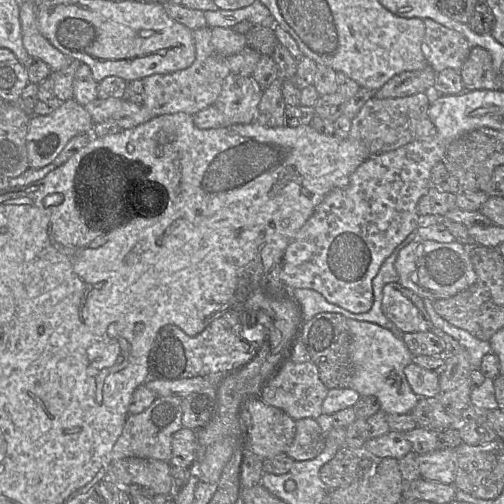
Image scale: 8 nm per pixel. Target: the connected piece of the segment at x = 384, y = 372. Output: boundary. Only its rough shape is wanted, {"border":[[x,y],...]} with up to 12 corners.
{"border":[[347,319],[350,387],[386,414],[408,414],[419,397],[404,369],[401,336]]}

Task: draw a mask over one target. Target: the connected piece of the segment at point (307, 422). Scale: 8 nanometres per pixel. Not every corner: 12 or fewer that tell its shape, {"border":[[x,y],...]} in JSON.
{"border":[[313,418],[296,420],[285,454],[295,461],[312,460],[325,447]]}

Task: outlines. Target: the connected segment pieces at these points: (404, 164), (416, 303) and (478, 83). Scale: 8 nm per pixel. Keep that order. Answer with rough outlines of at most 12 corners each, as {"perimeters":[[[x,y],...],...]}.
{"perimeters":[[[446,148],[371,156],[285,249],[281,280],[369,311]],[[399,282],[381,309],[401,334],[433,327],[424,300]],[[472,47],[460,71],[467,91],[500,90],[492,56]]]}

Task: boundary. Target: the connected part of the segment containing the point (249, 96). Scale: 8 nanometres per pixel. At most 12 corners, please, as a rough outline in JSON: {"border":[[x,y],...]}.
{"border":[[230,73],[213,103],[223,126],[254,122],[262,93]]}

